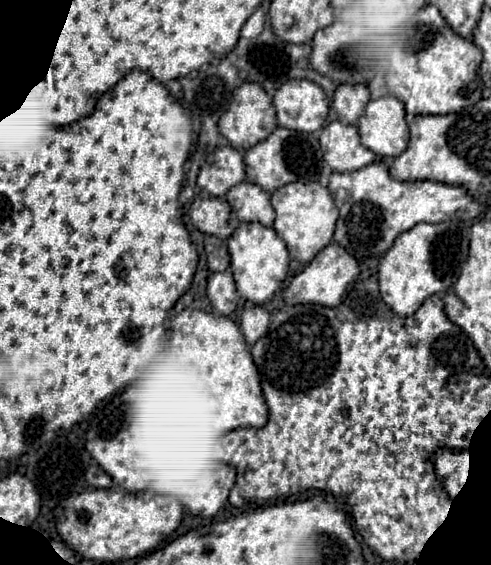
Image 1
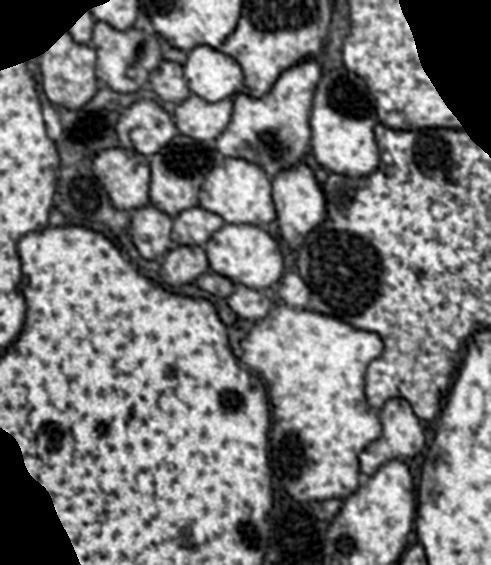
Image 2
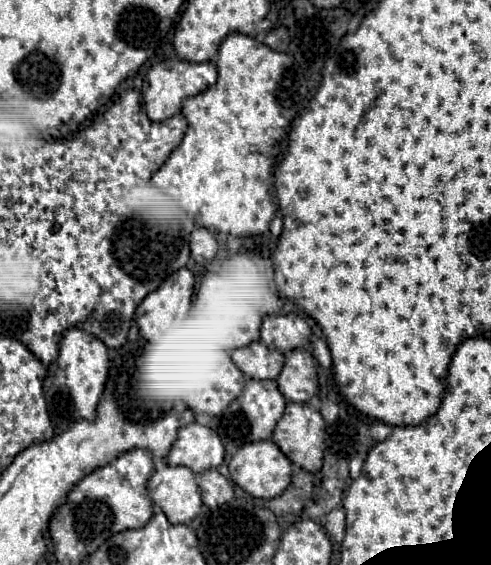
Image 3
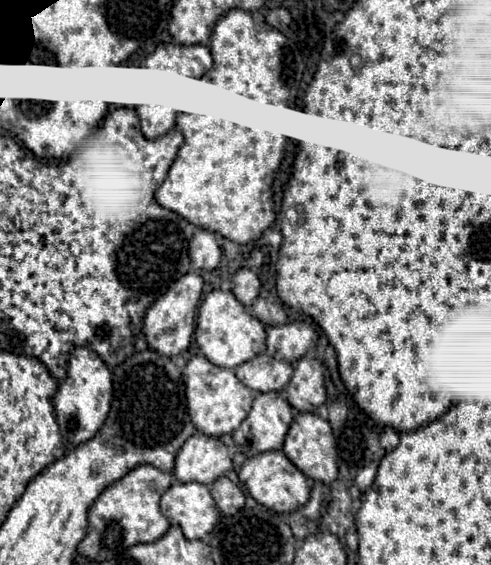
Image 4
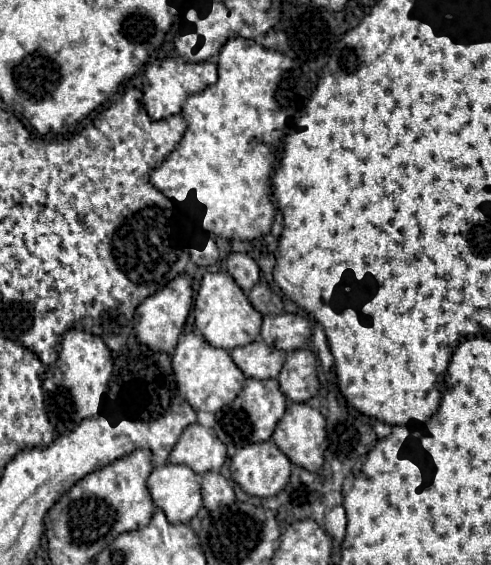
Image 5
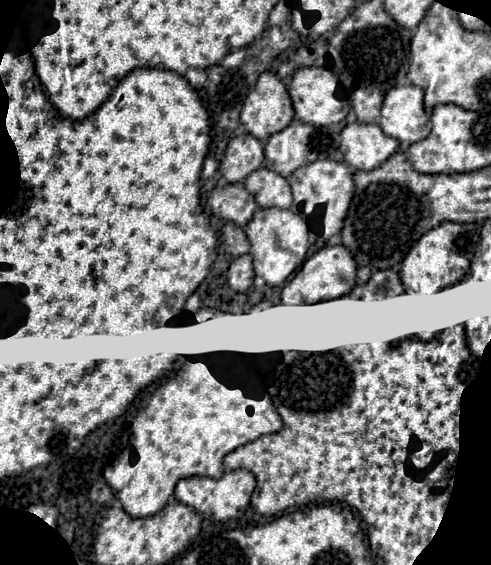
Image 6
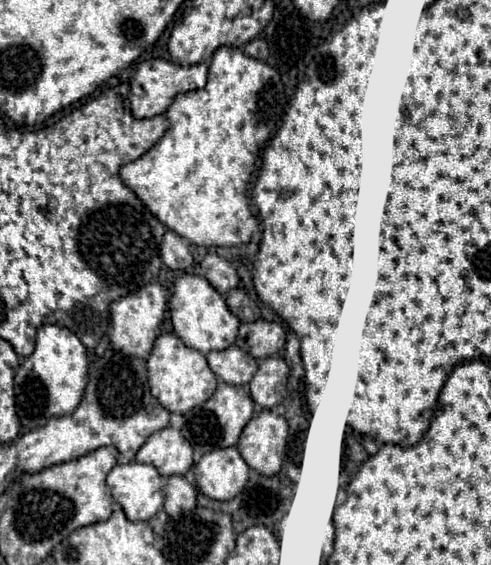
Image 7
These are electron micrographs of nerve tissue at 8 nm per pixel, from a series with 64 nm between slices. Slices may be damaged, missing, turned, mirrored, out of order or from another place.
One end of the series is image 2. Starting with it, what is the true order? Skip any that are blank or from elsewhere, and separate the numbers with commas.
2, 1, 7, 5, 3, 6, 4

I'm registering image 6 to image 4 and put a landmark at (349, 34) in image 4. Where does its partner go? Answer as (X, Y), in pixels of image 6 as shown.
(45, 446)

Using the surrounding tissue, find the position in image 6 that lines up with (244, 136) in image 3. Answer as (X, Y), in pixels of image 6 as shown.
(180, 421)

